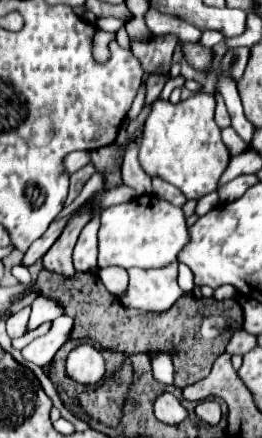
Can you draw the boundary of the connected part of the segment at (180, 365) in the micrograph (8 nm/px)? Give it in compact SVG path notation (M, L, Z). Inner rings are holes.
M43 269L31 287L43 297L57 301L63 307L63 315L73 317L71 339L93 339L103 349L123 353L127 367L133 367L127 355L163 351L171 353L175 363L175 387L183 389L195 381L201 381L213 367L213 361L225 351L225 345L233 331L243 325L243 311L235 299L215 301L185 293L175 301L175 307L163 313L127 311L115 295L111 295L95 273L75 273L71 279L63 279Z

